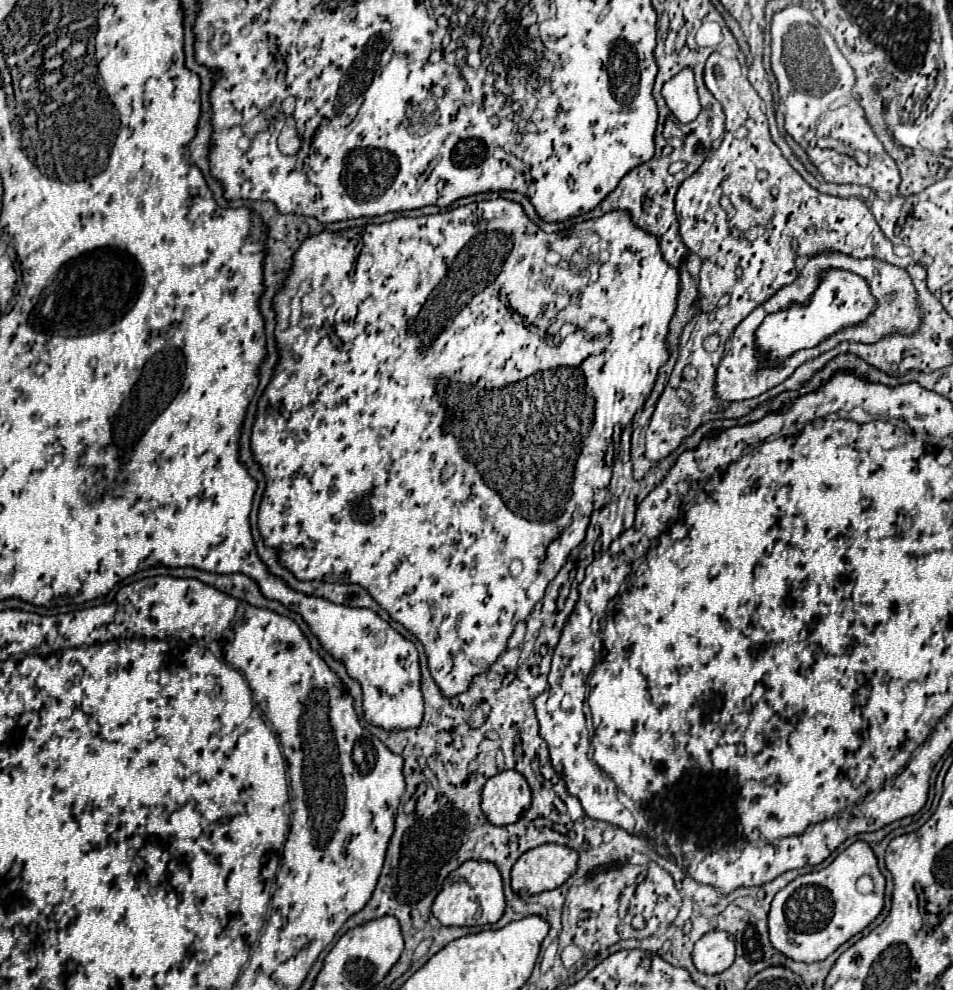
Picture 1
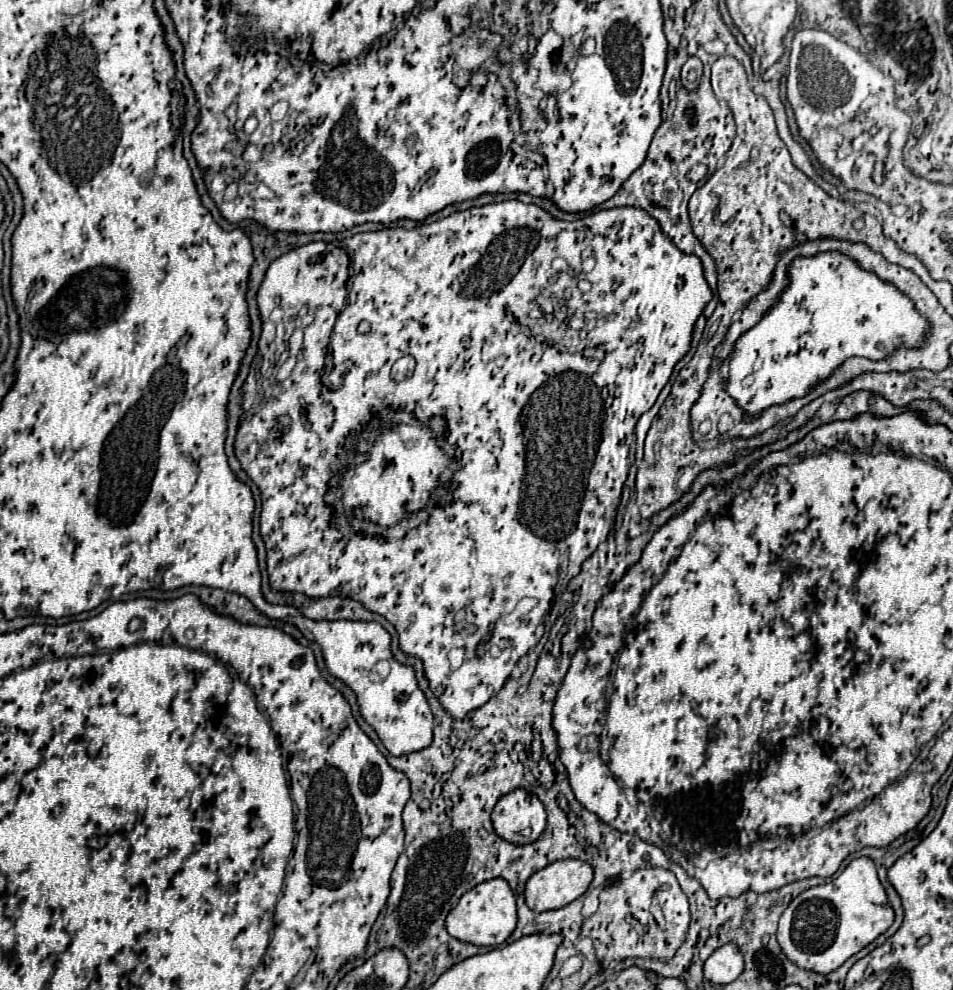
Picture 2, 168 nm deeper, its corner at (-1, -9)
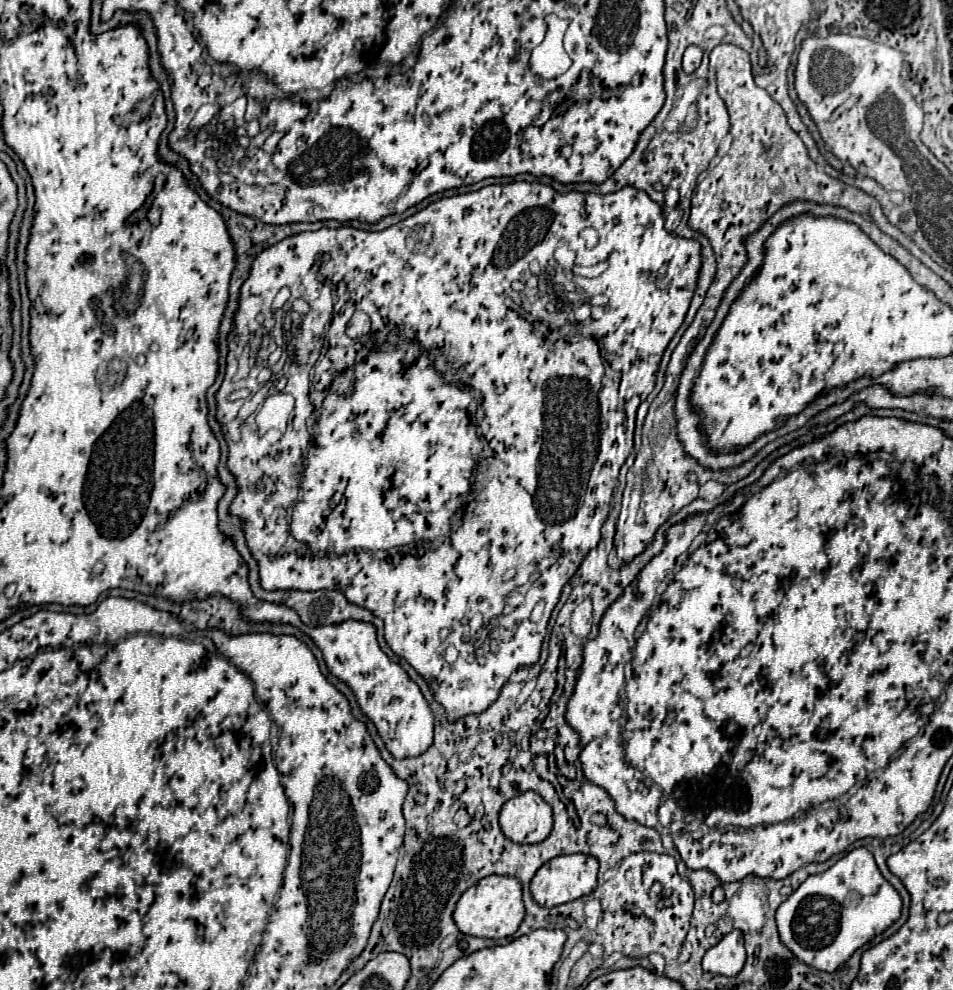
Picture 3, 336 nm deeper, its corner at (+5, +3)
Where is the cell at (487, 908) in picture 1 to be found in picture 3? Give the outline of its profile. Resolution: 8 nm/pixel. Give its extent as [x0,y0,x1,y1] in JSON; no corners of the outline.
[454,875,524,939]

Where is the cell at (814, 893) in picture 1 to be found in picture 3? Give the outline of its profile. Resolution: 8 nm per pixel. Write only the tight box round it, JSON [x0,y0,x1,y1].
[776,847,900,973]

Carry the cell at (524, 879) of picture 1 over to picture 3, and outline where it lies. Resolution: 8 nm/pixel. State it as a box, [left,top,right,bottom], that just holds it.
[530,853,598,907]

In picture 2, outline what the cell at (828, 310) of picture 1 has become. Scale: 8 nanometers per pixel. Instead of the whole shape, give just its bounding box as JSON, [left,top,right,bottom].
[726,251,928,417]

